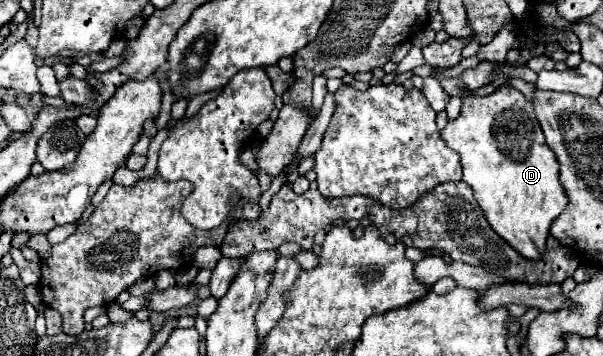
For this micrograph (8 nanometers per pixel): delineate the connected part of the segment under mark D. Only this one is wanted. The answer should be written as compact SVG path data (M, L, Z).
M458 79L448 81L448 83L446 83L446 91L448 91L450 95L460 95L460 97L462 97L462 113L460 113L454 121L448 121L448 125L440 131L444 143L446 143L452 151L456 151L456 153L460 155L460 163L462 163L462 169L464 169L462 181L466 181L466 183L474 189L474 199L478 201L480 209L484 211L484 215L486 215L490 227L492 227L512 249L516 249L522 257L526 257L526 259L538 259L538 257L544 253L544 249L546 249L546 237L550 235L548 229L550 229L552 221L564 211L568 199L566 199L564 187L562 187L560 181L558 181L558 161L556 161L556 155L554 155L554 151L552 151L552 149L546 145L546 141L544 141L540 123L538 123L538 119L534 117L532 101L528 101L528 99L526 99L518 89L514 89L514 87L500 87L500 89L496 89L494 93L490 93L490 95L486 95L486 97L464 97L464 95L460 93L460 81L458 81Z

